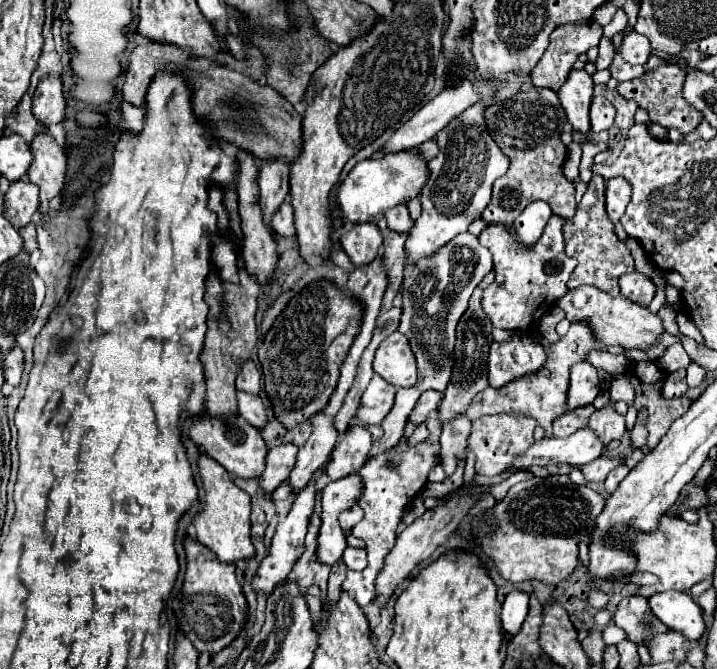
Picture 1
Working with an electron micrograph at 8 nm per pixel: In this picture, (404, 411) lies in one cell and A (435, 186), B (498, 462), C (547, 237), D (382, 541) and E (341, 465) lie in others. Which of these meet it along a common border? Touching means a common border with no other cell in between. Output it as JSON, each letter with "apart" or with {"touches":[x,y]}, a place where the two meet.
{"A":{"touches":[438,249]},"B":"apart","C":{"touches":[487,249]},"D":{"touches":[375,456]},"E":{"touches":[368,452]}}

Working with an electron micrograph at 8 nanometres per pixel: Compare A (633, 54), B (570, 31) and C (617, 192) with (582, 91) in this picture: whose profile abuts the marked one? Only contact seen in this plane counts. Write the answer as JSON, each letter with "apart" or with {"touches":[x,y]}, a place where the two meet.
{"A":"apart","B":{"touches":[565,80]},"C":"apart"}

